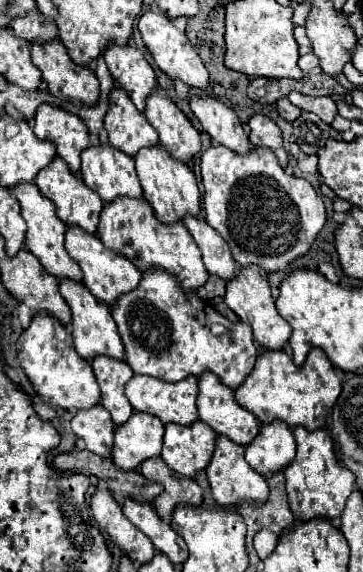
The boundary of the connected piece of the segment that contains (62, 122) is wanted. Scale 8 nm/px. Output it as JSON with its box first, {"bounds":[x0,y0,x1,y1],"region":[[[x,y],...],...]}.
{"bounds":[33,104,89,172],"region":[[[43,104],[37,110],[33,134],[41,140],[53,142],[57,156],[67,162],[71,172],[79,170],[81,152],[89,146],[89,132],[79,116],[59,110],[51,104]]]}

